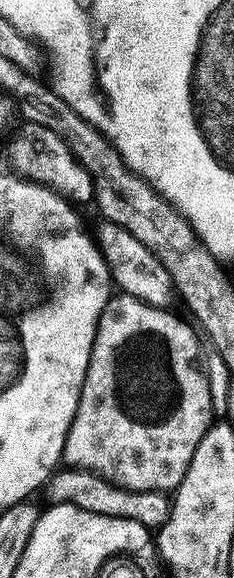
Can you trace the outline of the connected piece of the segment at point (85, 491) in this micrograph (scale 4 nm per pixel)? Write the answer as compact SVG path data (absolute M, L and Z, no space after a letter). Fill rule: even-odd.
M56 469L51 472L47 482L41 488L50 506L73 505L77 509L85 509L89 513L101 513L109 517L132 519L148 529L158 529L171 513L171 503L168 496L161 491L127 491L107 479L100 478L89 471L74 469Z

